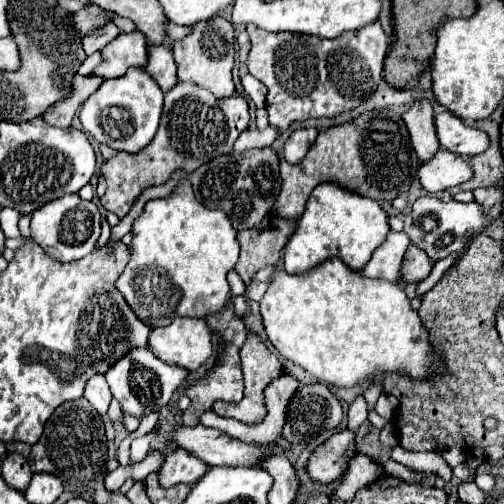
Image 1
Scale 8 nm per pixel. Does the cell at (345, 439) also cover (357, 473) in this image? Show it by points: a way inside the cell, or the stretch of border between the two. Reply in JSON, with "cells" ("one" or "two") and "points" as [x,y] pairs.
{"cells":"two","points":[[334,485],[339,484],[340,480],[343,480],[346,470],[348,470],[349,468],[350,460],[353,460],[357,456],[357,454]]}

